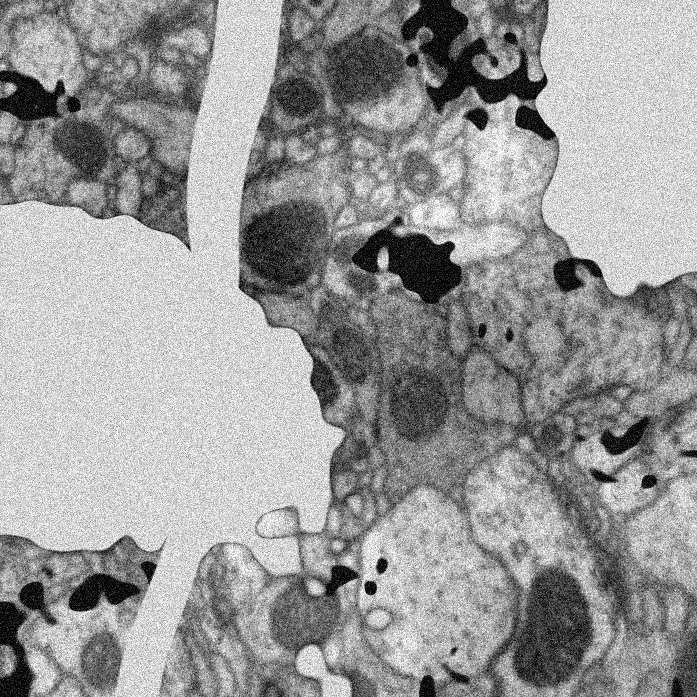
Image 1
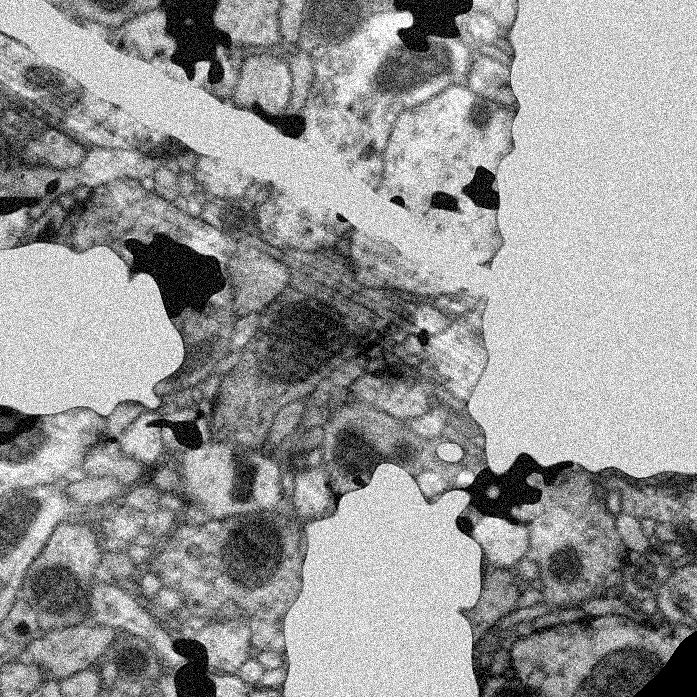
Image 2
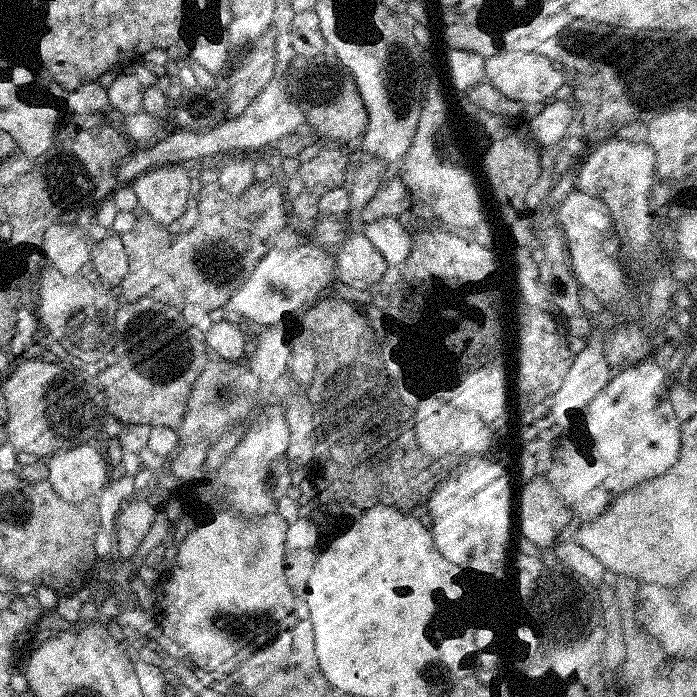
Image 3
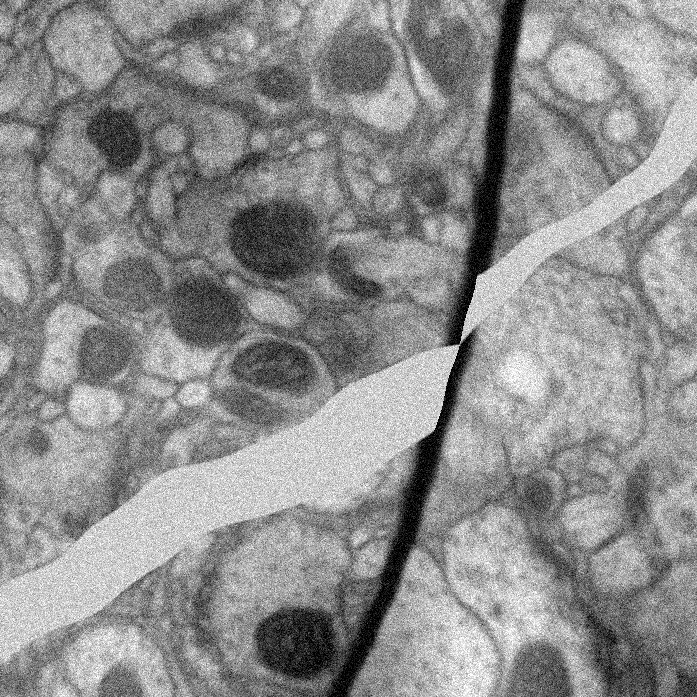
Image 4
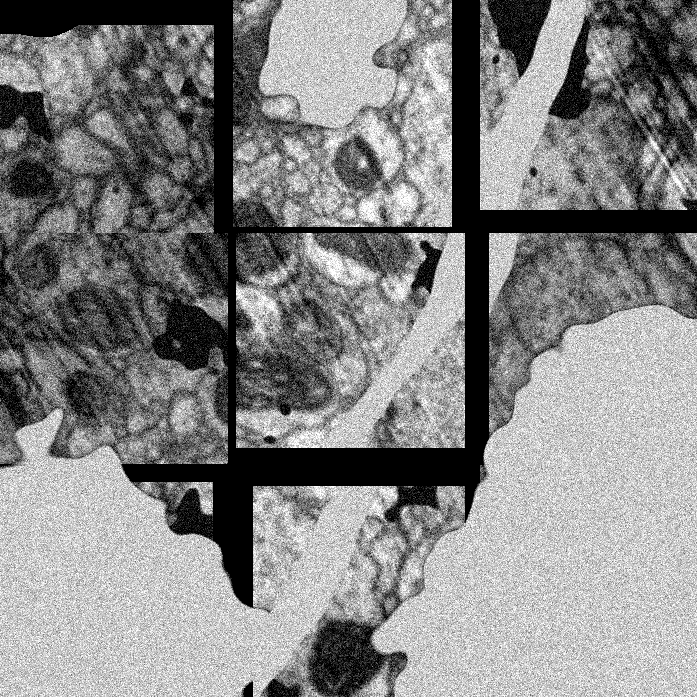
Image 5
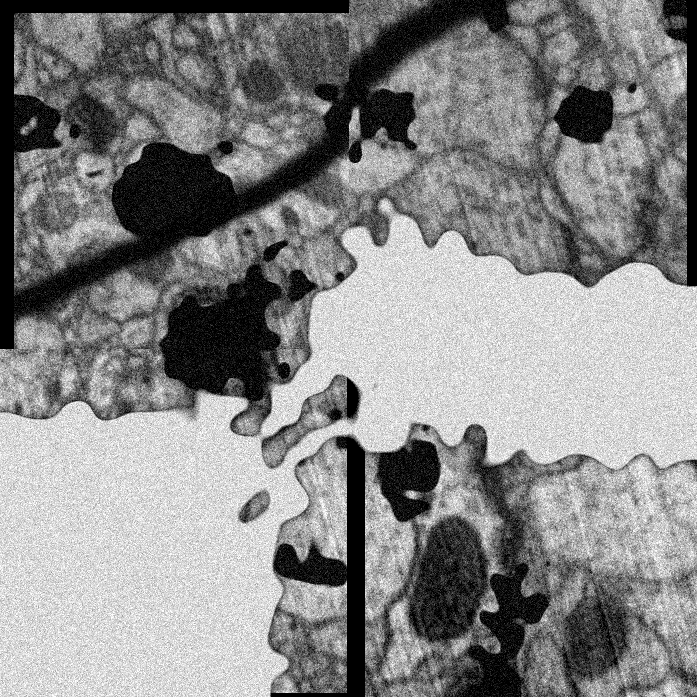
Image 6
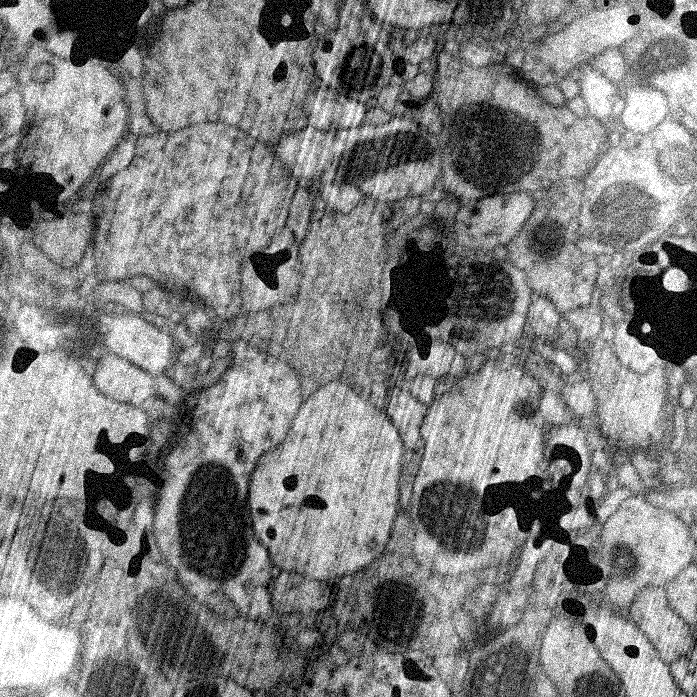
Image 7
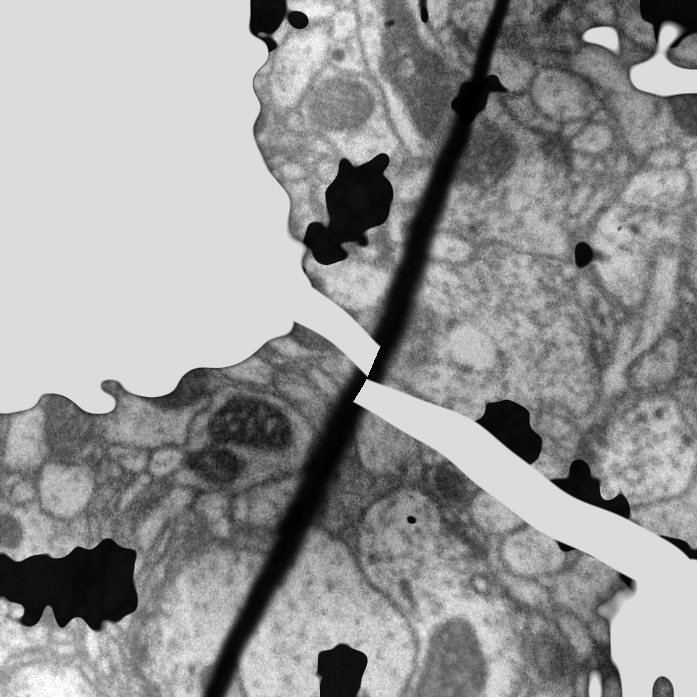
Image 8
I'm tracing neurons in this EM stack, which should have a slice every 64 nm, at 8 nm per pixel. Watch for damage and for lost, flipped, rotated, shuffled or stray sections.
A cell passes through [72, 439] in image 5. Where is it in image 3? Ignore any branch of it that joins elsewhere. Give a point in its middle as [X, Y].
[77, 473]

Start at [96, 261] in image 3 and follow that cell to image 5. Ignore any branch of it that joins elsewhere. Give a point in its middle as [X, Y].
[121, 128]

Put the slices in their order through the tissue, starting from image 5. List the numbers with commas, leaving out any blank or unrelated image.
5, 7, 6, 1, 4, 8, 2, 3

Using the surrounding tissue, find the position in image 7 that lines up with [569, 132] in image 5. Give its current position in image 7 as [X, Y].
[210, 39]

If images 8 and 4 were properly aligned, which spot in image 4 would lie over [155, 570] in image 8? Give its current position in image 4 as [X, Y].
[226, 541]

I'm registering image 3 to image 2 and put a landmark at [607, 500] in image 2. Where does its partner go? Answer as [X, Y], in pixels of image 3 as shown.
[50, 585]

